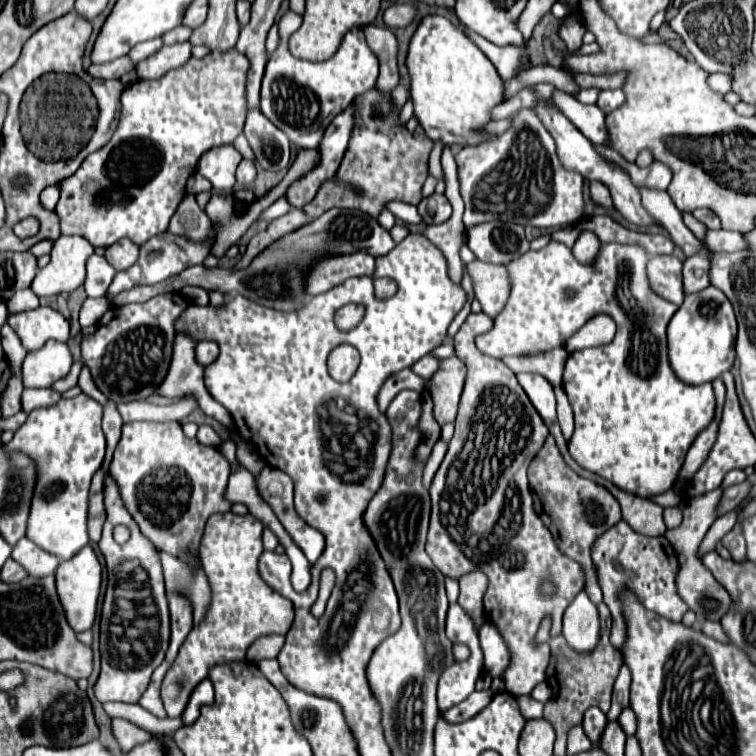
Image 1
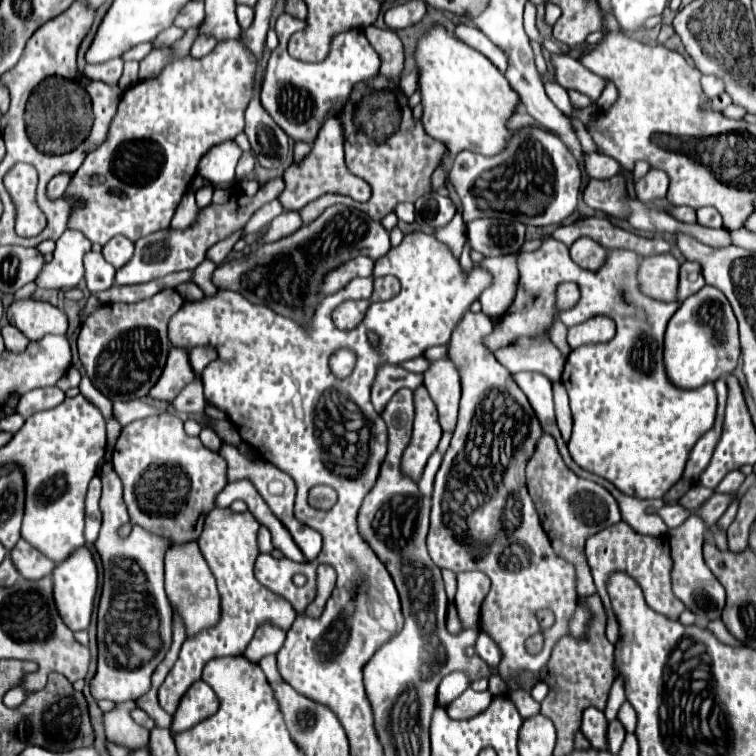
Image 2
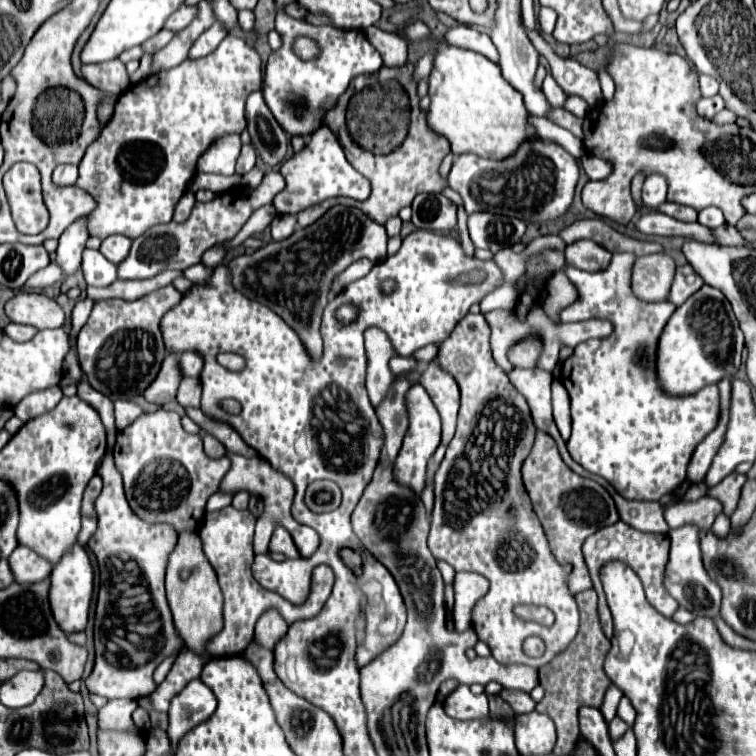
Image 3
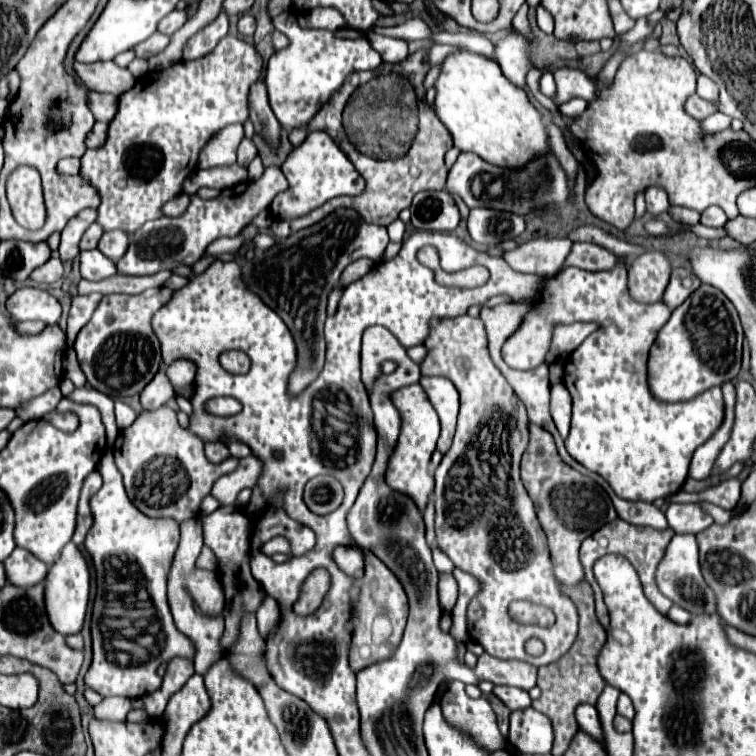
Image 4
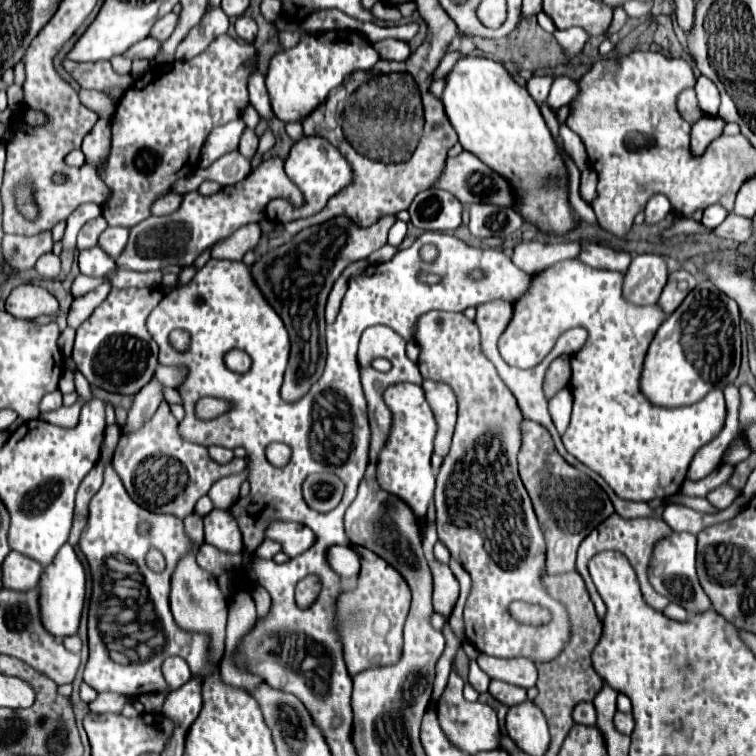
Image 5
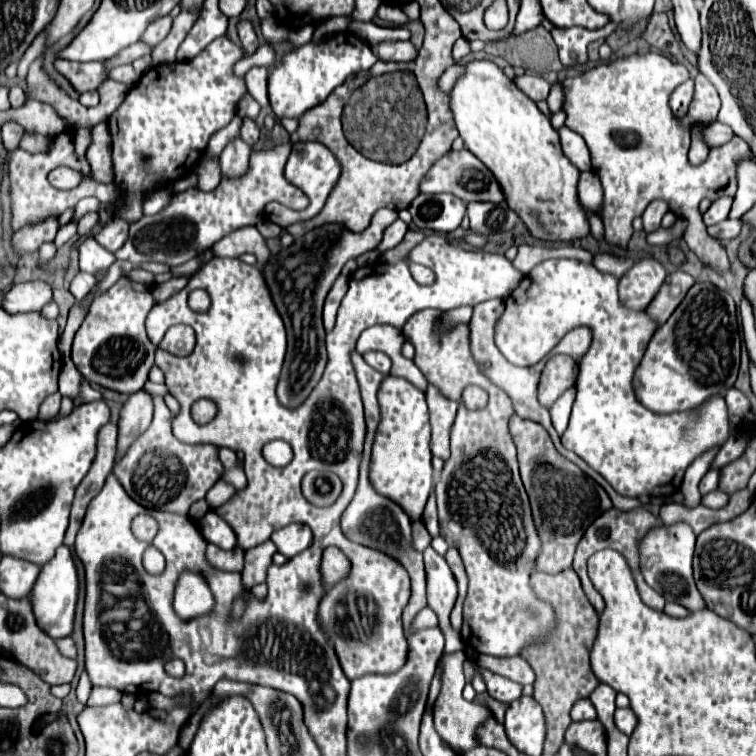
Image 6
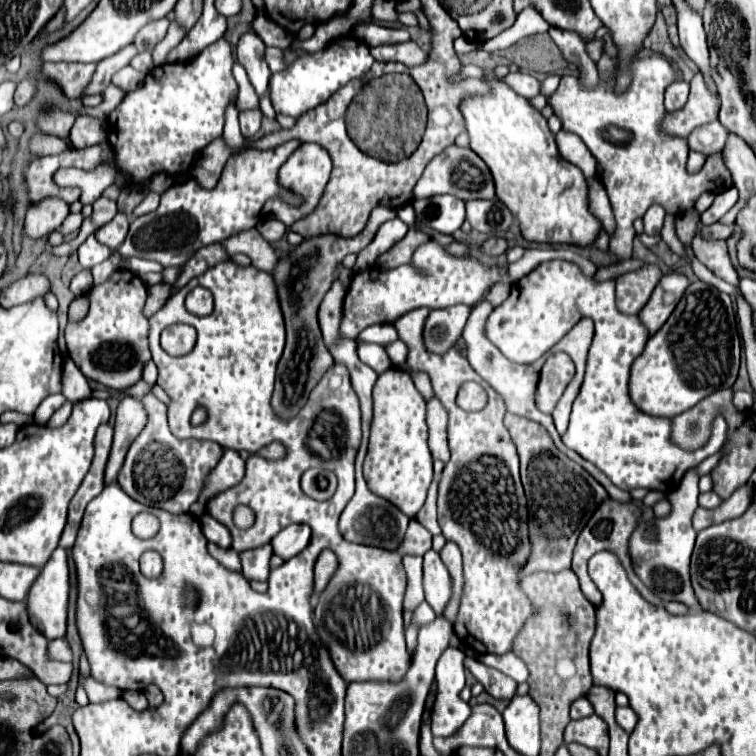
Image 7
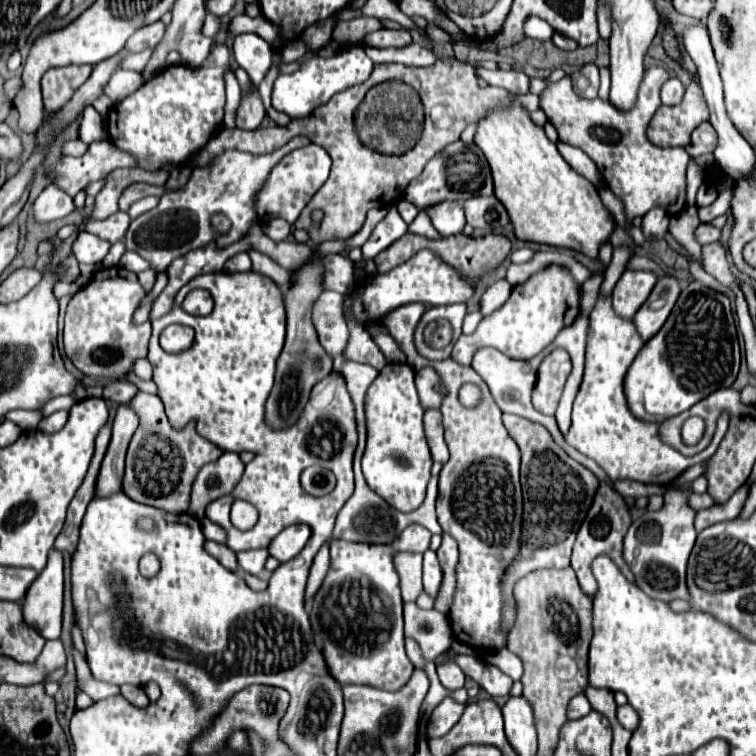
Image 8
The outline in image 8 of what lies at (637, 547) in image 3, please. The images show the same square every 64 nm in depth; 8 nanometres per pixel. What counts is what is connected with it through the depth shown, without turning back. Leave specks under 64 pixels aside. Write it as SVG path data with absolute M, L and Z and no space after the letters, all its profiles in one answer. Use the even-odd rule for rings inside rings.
M600 482L598 492L594 494L594 502L588 508L586 518L580 524L580 530L578 530L576 542L574 542L574 550L572 550L572 568L578 576L578 582L580 582L582 590L588 596L594 596L596 590L598 590L596 586L592 586L592 560L598 558L598 556L610 556L612 562L620 568L620 572L628 580L634 580L634 576L630 574L630 568L622 560L622 540L624 540L624 534L626 534L630 524L632 524L632 518L628 514L624 498L618 492L614 492L606 482Z

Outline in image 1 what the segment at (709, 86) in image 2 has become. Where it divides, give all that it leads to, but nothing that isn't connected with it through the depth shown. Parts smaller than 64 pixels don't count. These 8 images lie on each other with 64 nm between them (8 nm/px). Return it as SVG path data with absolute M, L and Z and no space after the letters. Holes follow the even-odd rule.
M710 74L708 84L714 92L720 92L720 94L730 92L730 78L726 74Z

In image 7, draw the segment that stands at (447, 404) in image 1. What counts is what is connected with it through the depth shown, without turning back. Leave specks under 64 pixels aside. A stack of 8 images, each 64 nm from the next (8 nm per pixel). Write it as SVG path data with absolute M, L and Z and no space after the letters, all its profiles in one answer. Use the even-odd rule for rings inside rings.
M436 398L428 402L426 424L428 424L428 446L430 446L432 456L436 460L448 462L450 450L448 450L448 440L446 440L446 410Z

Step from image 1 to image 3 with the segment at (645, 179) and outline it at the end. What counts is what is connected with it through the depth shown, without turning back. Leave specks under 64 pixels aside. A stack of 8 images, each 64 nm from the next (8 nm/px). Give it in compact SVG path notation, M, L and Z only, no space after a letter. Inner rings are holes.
M648 176L642 186L642 202L648 210L656 210L666 202L666 180L662 176Z

